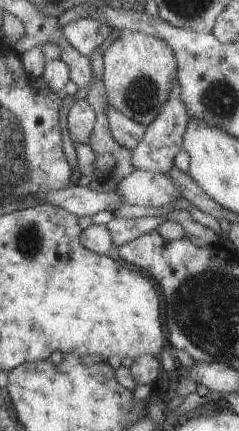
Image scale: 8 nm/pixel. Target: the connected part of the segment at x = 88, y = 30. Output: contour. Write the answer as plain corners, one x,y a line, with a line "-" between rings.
80,18
66,23
62,28
62,33
74,49
88,58
106,41
112,30
110,25
100,23
96,19

